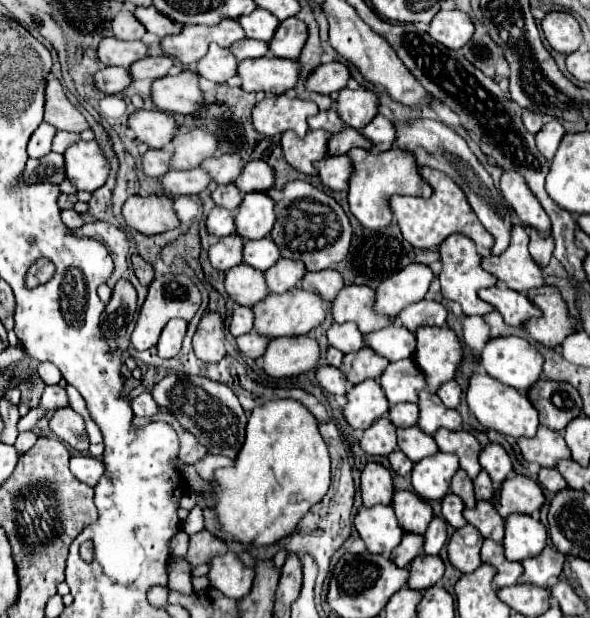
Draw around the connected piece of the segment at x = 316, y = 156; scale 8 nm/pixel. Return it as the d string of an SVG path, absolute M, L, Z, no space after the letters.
M310 130L304 138L298 138L294 132L282 134L282 152L286 162L304 174L316 174L314 162L326 156L326 130Z

